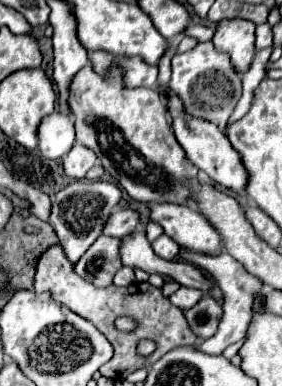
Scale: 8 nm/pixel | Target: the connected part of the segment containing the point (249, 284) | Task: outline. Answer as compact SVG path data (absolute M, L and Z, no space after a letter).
M223 250L221 251L219 255L211 257L211 265L209 265L207 273L219 283L219 287L225 293L223 317L221 317L217 333L211 339L207 339L207 341L203 341L199 345L199 349L203 353L213 353L213 355L221 355L225 347L229 347L231 343L235 343L235 341L245 337L245 333L249 329L249 323L251 323L251 317L253 317L253 301L261 295L261 291L265 287L263 281L259 281L255 275L247 273L245 267L237 259L233 259L228 253L223 253Z

